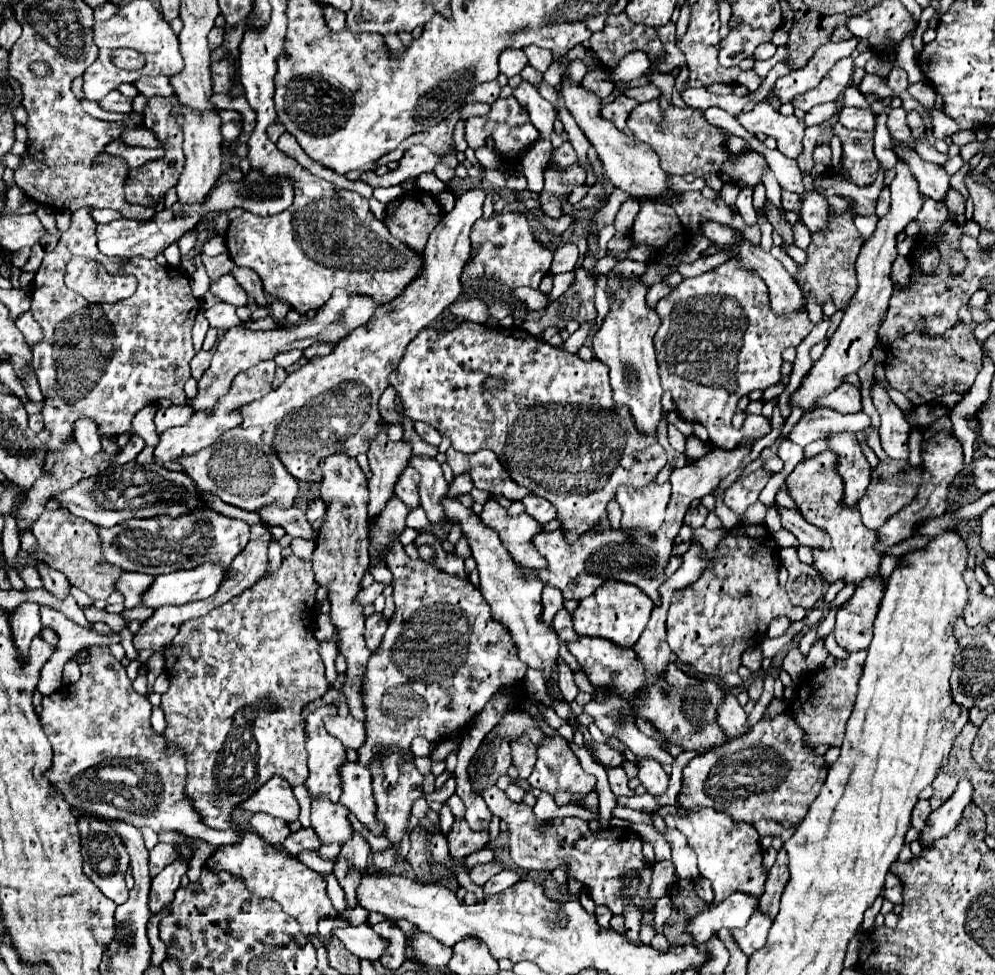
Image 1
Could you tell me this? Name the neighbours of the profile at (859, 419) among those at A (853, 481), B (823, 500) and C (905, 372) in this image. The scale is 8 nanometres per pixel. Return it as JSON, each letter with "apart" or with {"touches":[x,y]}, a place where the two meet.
{"A":{"touches":[840,433]},"B":{"touches":[795,443]},"C":"apart"}

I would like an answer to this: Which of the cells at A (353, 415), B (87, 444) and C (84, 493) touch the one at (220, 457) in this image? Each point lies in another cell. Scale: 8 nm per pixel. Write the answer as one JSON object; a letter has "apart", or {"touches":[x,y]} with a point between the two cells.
{"A":{"touches":[272,448]},"B":"apart","C":{"touches":[193,481]}}

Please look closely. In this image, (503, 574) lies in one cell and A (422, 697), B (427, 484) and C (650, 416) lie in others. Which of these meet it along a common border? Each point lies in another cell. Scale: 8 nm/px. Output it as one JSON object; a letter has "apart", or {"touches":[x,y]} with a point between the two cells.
{"A":{"touches":[504,626]},"B":{"touches":[442,507]},"C":"apart"}

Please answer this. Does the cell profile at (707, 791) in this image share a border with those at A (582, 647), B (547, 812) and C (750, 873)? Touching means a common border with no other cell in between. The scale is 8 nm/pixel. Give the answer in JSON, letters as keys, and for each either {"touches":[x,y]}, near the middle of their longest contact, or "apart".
{"A":{"touches":[713,748]},"B":"apart","C":{"touches":[722,812]}}

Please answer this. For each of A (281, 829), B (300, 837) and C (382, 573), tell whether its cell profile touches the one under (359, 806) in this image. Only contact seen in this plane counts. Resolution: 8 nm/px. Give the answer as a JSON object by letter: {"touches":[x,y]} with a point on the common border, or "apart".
{"A":"apart","B":"apart","C":"apart"}

